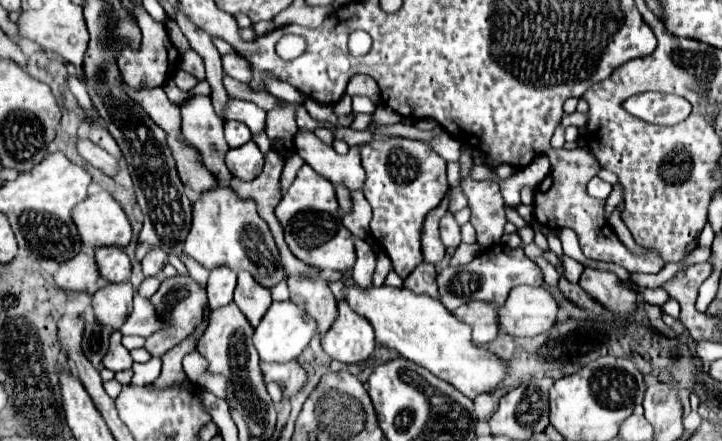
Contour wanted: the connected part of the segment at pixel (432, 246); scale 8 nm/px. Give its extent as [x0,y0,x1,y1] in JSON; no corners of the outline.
[421,194,449,262]

